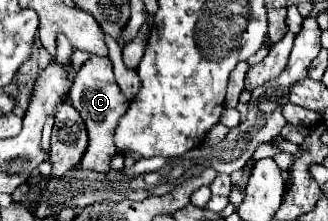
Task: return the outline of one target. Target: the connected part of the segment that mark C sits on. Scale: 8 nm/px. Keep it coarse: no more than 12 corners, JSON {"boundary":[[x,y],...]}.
{"boundary":[[90,56],[68,98],[88,128],[80,164],[106,172],[130,100],[110,58]]}

